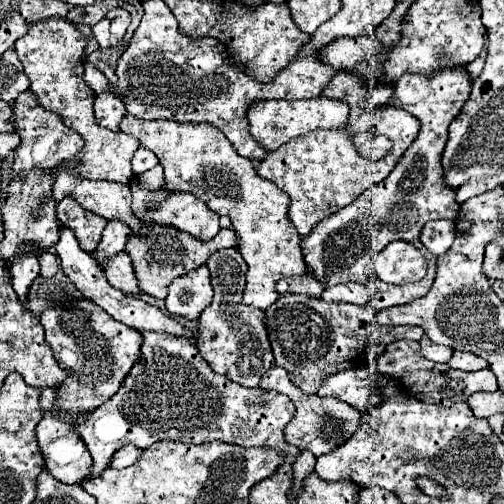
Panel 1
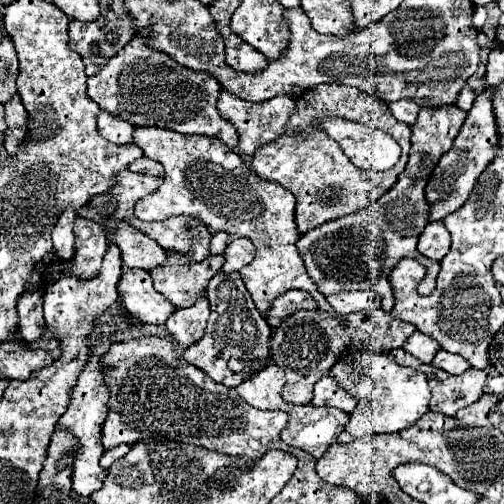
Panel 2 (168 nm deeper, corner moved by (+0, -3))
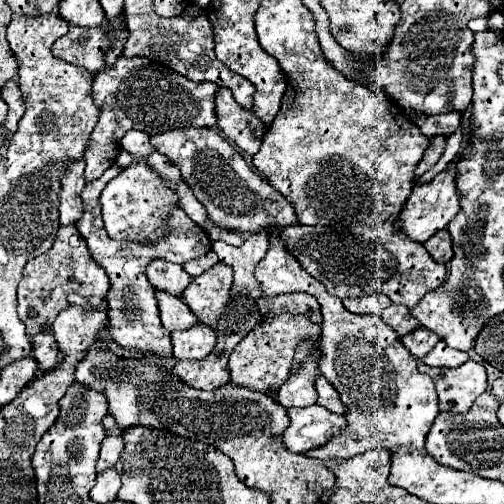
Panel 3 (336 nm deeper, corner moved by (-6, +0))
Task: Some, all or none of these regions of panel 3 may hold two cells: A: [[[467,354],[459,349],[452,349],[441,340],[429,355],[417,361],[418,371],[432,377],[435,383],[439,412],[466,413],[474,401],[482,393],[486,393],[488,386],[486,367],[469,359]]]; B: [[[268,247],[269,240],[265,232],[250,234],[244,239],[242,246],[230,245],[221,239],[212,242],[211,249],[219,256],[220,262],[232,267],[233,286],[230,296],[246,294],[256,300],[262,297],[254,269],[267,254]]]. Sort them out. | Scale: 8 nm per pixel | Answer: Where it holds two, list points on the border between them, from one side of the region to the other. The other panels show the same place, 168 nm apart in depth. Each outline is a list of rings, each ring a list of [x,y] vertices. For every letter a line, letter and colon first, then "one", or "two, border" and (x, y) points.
A: two, border (469, 359), (455, 367), (433, 366), (422, 360)
B: one

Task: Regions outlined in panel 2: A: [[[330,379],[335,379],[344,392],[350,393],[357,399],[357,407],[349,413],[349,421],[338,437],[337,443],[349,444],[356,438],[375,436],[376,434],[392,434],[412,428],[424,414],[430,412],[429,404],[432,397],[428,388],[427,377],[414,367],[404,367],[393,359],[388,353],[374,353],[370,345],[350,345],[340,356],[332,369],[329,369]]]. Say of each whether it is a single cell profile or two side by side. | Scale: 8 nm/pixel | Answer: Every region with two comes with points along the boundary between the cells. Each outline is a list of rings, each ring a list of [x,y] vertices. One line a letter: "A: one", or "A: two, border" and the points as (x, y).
A: one

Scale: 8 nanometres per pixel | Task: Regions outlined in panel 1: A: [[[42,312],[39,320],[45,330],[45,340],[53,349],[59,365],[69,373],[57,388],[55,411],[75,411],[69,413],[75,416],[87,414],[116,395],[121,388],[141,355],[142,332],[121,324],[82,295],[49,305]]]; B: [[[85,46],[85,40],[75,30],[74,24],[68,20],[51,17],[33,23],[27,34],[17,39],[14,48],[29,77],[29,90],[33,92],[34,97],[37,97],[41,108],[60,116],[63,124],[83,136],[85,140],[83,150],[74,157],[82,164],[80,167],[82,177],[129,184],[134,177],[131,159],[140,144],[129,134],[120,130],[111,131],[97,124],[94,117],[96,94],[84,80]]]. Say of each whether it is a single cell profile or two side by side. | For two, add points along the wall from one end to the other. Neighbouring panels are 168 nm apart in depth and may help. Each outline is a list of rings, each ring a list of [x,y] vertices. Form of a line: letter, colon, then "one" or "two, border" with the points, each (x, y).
A: one
B: one

